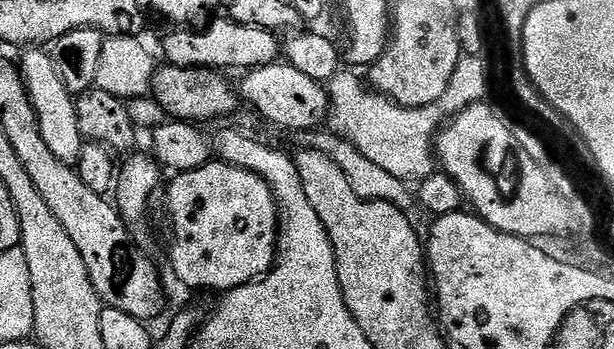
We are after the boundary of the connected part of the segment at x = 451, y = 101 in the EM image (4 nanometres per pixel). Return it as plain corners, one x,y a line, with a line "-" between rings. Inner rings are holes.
461,57
458,68
454,68
454,76
450,80
450,88
442,92
440,99
434,104
422,108
409,108
391,102
384,94
373,92
360,78
355,78
353,71
348,68
340,68
336,75
326,83
328,101
330,103
330,130
348,141
373,164
378,164
391,176
407,180
412,184
419,184
425,178
430,177
438,166
438,159
434,153
436,135
440,133
446,120
473,106
476,102
485,101
484,93
488,90
488,70
484,67
483,57

